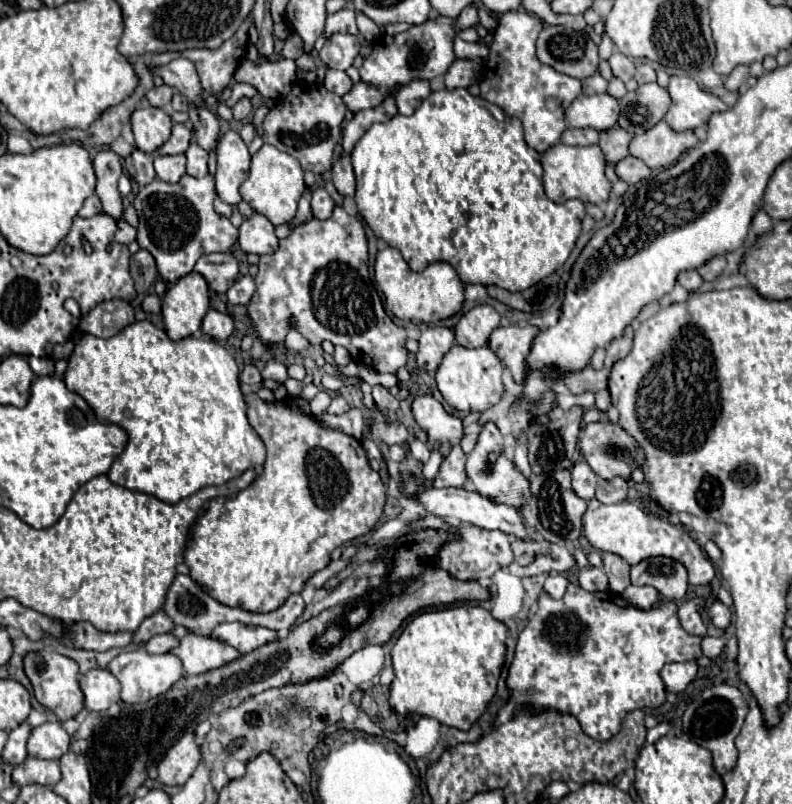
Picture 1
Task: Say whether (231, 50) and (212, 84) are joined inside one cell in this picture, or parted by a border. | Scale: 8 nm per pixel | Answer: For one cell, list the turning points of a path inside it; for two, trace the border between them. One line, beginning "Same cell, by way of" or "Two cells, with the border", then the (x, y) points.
Same cell, by way of (218, 80)

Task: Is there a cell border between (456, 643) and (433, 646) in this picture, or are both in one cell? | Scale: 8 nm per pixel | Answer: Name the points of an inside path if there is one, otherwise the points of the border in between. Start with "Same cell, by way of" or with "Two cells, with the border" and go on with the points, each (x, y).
Same cell, by way of (445, 647)

